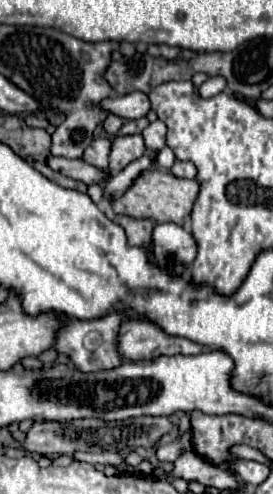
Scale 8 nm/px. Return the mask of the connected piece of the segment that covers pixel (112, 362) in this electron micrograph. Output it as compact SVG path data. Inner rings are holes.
M114 312L100 320L90 320L90 322L70 320L68 324L62 324L58 328L54 350L68 356L80 372L102 372L102 370L118 368L122 364L122 358L116 352L116 332L118 332L118 326L122 320L124 320L124 316L114 314Z

